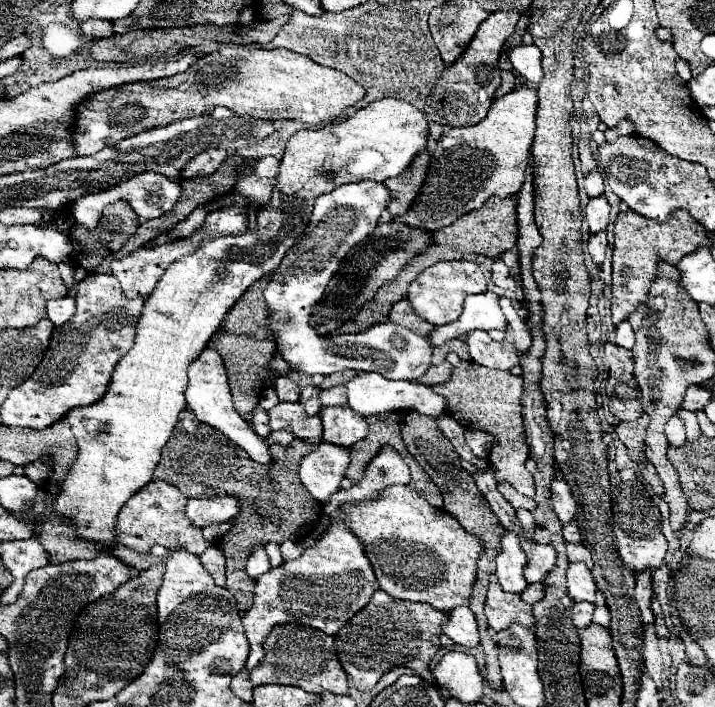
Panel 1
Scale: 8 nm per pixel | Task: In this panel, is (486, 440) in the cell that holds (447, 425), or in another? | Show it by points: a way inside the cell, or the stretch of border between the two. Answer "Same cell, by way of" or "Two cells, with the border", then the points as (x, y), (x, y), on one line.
Two cells, with the border (465, 430), (466, 443), (470, 446), (471, 452), (475, 456)

